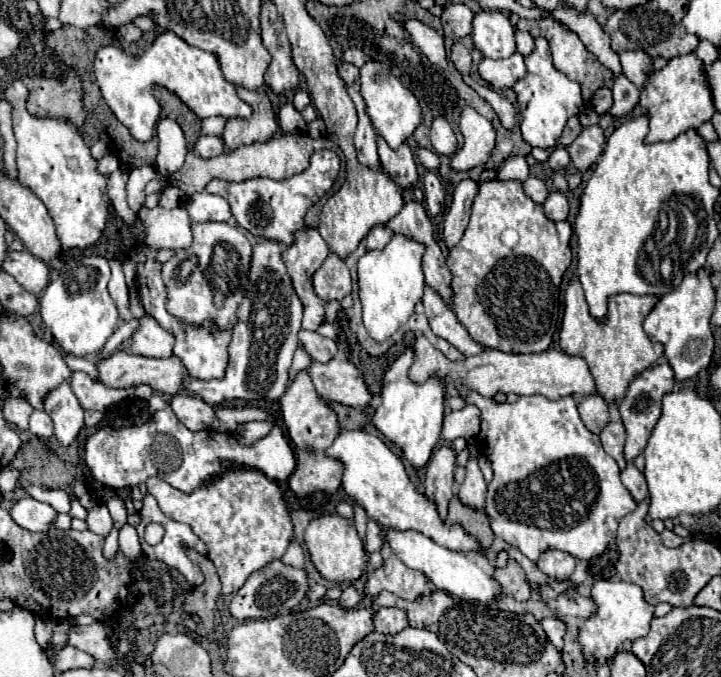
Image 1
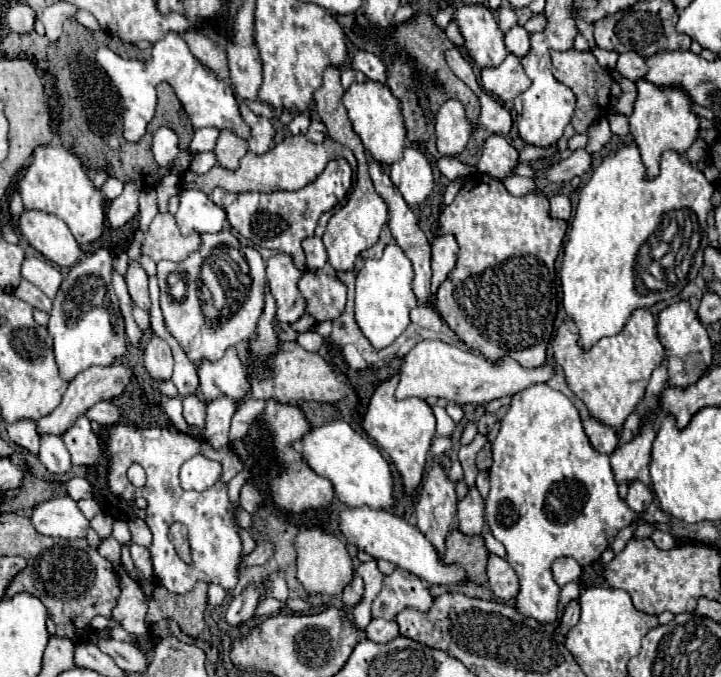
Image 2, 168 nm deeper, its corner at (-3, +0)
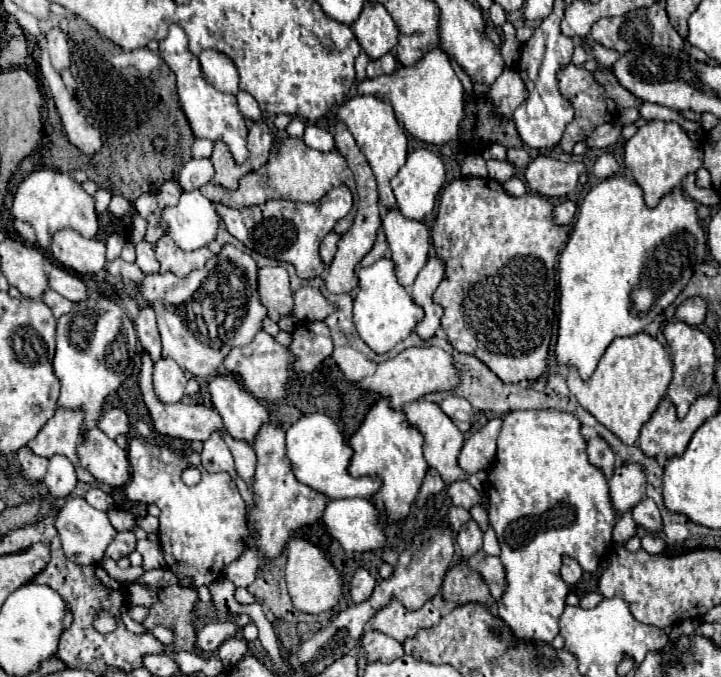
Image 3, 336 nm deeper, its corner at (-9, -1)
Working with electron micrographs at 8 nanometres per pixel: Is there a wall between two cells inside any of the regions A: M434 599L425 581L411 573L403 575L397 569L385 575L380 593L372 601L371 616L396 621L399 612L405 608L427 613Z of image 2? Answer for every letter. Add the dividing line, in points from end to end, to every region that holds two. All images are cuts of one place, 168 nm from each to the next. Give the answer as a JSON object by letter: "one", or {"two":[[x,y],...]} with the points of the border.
{"A":"one"}

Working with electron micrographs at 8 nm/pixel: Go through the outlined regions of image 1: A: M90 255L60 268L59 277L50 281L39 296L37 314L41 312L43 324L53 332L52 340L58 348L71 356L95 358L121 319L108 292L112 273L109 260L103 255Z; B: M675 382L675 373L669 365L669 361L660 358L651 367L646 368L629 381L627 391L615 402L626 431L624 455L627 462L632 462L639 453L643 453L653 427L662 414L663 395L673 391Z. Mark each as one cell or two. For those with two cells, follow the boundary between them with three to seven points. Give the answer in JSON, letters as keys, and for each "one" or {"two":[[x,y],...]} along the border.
{"A":"one","B":"one"}

